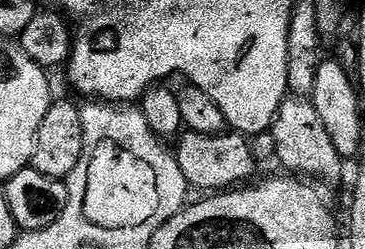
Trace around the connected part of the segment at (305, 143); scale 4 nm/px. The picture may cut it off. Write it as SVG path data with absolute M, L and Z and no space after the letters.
M290 95L279 106L277 119L271 129L275 138L276 163L281 163L282 169L305 178L318 176L321 180L337 180L341 176L343 158L335 150L335 142L327 135L323 127L323 118L319 118L319 110L315 110L312 99Z

